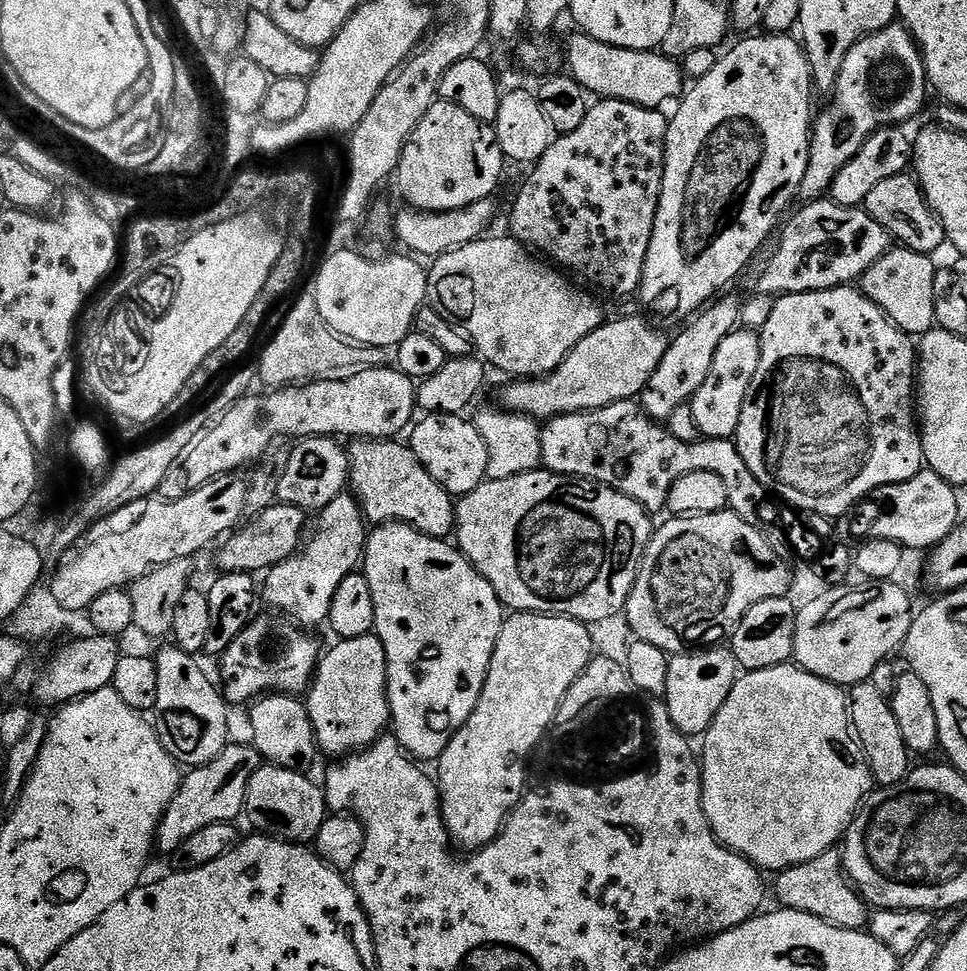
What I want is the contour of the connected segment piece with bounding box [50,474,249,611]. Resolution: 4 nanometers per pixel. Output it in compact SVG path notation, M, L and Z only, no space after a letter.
M240 474L220 476L186 494L186 498L145 498L122 506L110 519L88 529L77 556L69 555L55 567L50 580L55 598L66 610L82 611L101 594L127 589L163 564L187 560L207 544L215 545L245 519L249 481L242 477Z

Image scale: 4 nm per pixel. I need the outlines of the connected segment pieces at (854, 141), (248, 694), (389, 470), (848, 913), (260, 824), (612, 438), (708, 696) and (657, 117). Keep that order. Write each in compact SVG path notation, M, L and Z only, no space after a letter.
M893 22L887 24L882 30L878 30L874 34L869 36L863 36L859 42L853 46L850 51L846 54L846 62L842 62L842 70L838 74L838 82L836 83L836 91L831 93L830 100L832 105L825 110L824 113L815 117L814 123L810 129L810 143L808 146L808 169L806 174L802 178L802 186L800 187L798 196L801 201L811 202L827 197L829 195L834 178L838 174L838 170L842 170L842 166L846 166L846 162L850 162L850 158L854 158L862 150L862 146L871 138L879 128L890 128L893 126L904 126L907 125L907 120L912 120L920 111L924 108L924 99L930 96L930 85L928 82L928 75L924 69L924 59L920 53L920 47L916 45L916 40L908 32L908 29L899 22Z
M257 615L234 638L233 644L225 650L219 661L220 676L224 679L222 695L229 705L247 705L268 693L303 693L315 676L315 668L322 654L317 640L309 631L298 627L287 617L268 615L272 616Z
M356 438L347 445L350 488L360 502L360 509L364 511L365 521L372 526L399 522L409 524L411 528L416 528L427 536L451 537L456 530L457 501L424 469L422 462L412 453L412 449L407 443L396 443L400 442L395 439L366 440Z
M839 847L818 854L810 862L802 862L793 868L785 868L775 877L776 900L781 909L789 908L814 918L822 918L846 930L859 932L867 929L870 919L870 905L856 890L855 884L844 871L844 858Z
M261 763L246 790L243 815L260 834L275 836L288 843L310 844L315 841L322 822L328 815L323 787L300 773L299 769Z
M636 400L614 402L605 408L589 412L571 412L565 416L553 416L543 425L540 433L542 446L542 464L547 471L557 472L560 476L580 476L583 480L597 480L641 504L650 514L664 512L668 507L670 490L678 478L686 478L686 474L709 472L718 474L722 482L726 482L726 494L731 501L731 511L737 512L746 522L756 524L756 515L764 508L764 503L770 499L770 493L758 478L746 466L742 454L738 454L735 439L709 440L701 438L694 442L682 442L672 434L659 420L653 420L645 414Z
M712 646L707 650L688 650L673 655L668 661L666 694L662 699L670 710L674 726L689 738L703 737L737 679L738 665L731 647Z
M597 99L593 103L592 109L586 114L586 118L582 121L582 126L578 126L578 130L570 130L557 135L553 139L550 150L546 150L546 154L542 154L542 158L536 164L531 165L529 172L532 173L525 178L524 185L521 186L520 193L517 194L516 201L512 204L512 217L508 220L509 226L512 227L512 232L510 231L511 239L517 240L519 244L525 245L537 253L545 252L545 254L540 254L547 257L553 265L567 270L573 277L581 276L582 279L589 280L593 284L591 287L601 297L635 297L640 290L642 270L646 266L646 254L650 250L650 238L654 234L654 218L658 214L660 187L662 186L662 174L664 173L664 155L666 154L666 134L668 133L669 122L669 117L667 115L663 116L664 114L663 111L654 108L643 108L630 102Z

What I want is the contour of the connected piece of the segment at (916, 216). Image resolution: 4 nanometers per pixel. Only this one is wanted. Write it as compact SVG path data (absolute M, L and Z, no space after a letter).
M905 174L886 178L886 182L878 182L878 186L866 194L862 207L870 214L870 218L874 218L874 222L878 222L878 226L886 229L897 245L925 254L936 254L940 247L945 247L942 222L926 202L915 175Z

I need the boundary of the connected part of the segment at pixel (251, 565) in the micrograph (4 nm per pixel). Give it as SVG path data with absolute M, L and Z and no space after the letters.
M279 502L273 504L271 508L267 508L262 514L251 517L243 527L233 531L219 545L219 548L221 547L219 571L221 573L267 573L269 568L273 568L275 564L281 564L282 561L288 560L296 552L300 551L302 541L306 536L306 528L304 532L304 519L306 519L304 509Z

